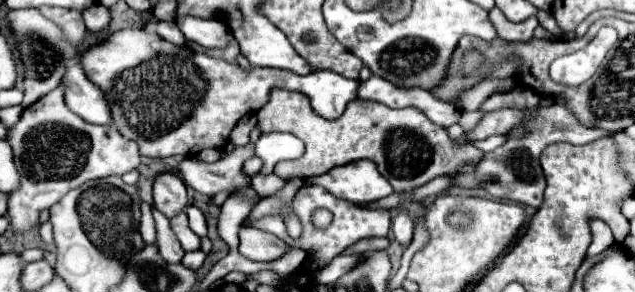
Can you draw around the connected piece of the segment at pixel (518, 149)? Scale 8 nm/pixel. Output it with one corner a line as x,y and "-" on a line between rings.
555,99
555,101
557,103
553,103
553,105
539,107
535,117
513,127
505,135
507,141
501,147
497,147
495,151
485,155
485,159
477,167
477,177
481,179
483,189
487,193
495,195
497,199
509,199
509,201
515,201
521,205
531,205
537,209
541,205
541,195
545,189
545,175
539,165
541,151
551,143
569,142
574,145
583,145
605,135
605,131
601,131
599,128
587,128
583,127
581,123
577,123
577,119
569,113
569,109
559,105
561,103
559,99

